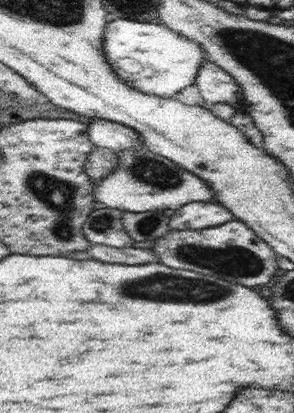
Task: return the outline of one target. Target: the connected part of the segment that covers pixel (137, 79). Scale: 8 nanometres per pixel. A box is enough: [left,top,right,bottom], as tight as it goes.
[103,18,206,98]

